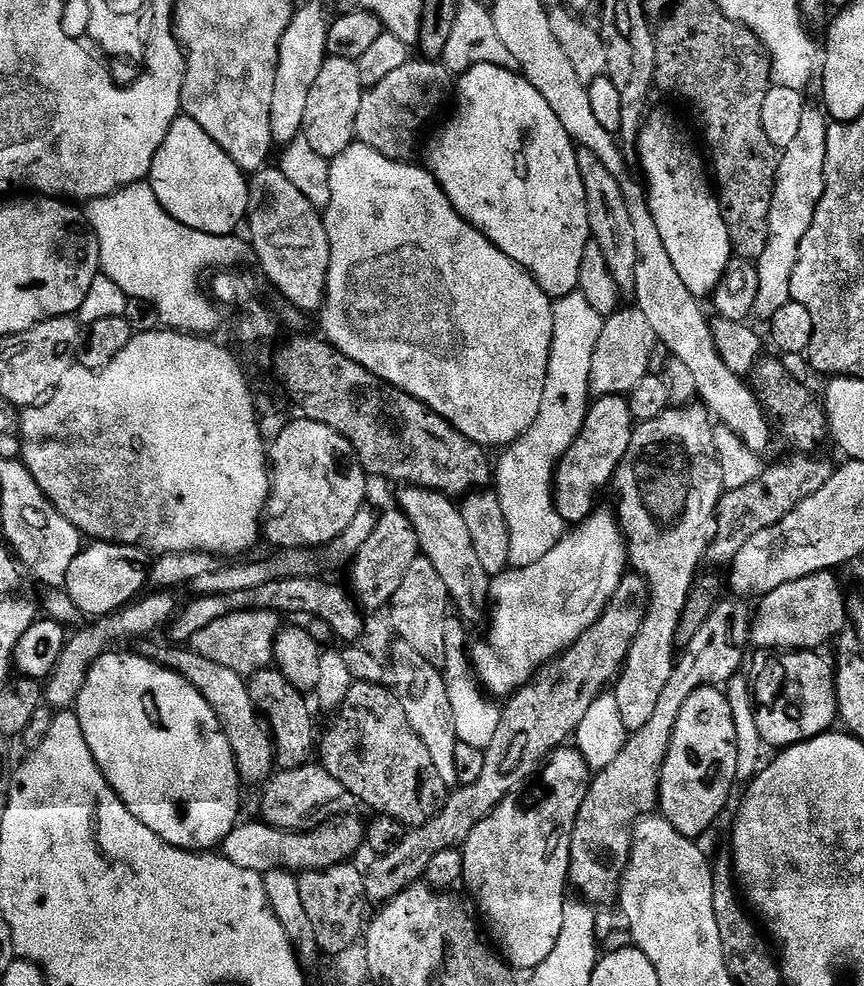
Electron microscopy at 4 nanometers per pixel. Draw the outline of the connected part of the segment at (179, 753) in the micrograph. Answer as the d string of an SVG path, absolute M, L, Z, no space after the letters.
M109 650L96 659L74 705L90 754L94 754L96 764L126 810L165 842L188 852L206 852L215 849L215 844L223 845L241 819L242 781L214 710L184 676L155 659L127 656L120 651L124 650Z

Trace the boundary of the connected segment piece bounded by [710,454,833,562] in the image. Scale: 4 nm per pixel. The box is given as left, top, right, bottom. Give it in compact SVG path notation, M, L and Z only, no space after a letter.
M796 454L793 457L793 460L786 461L784 466L765 467L752 484L742 486L733 492L725 491L724 497L720 500L723 515L719 517L720 525L710 549L711 559L731 562L736 556L736 551L746 546L746 542L750 542L754 534L766 530L772 524L782 522L803 500L810 498L810 494L826 486L833 473L831 467L815 464L812 461L815 459L808 454Z

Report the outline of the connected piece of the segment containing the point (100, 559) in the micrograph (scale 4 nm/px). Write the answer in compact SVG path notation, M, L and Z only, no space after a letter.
M92 542L89 545L89 548L87 545L80 551L74 562L70 562L70 570L62 584L68 597L74 602L77 613L84 615L85 612L92 616L88 618L110 616L133 603L145 591L149 565L146 562L144 564L145 553L139 547L103 542Z

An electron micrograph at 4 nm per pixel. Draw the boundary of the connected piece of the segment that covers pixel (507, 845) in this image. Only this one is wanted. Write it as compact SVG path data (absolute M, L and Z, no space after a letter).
M575 747L557 748L538 775L519 794L507 796L505 800L474 830L464 841L464 879L468 884L476 904L488 915L496 935L495 943L504 947L502 956L513 969L528 968L535 970L558 943L558 934L562 934L562 914L566 903L564 891L570 888L570 846L578 810L588 793L590 769L582 754Z

